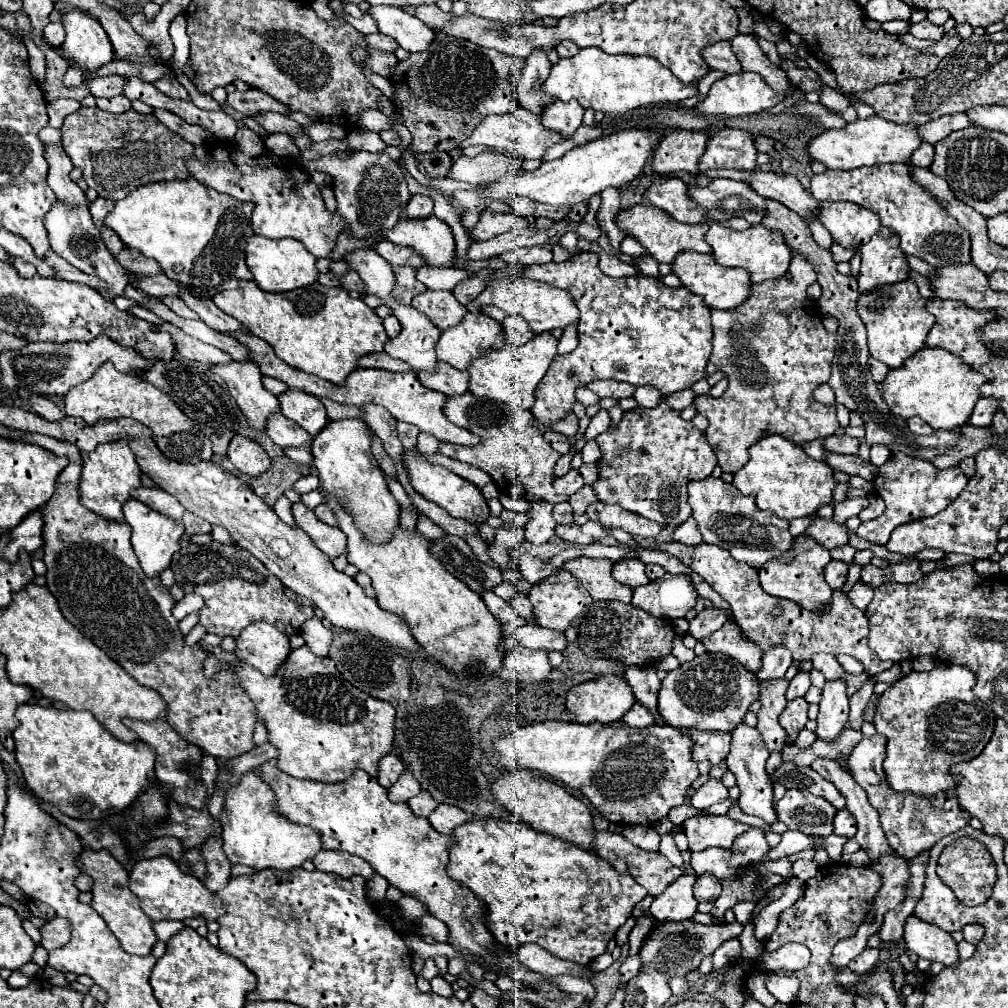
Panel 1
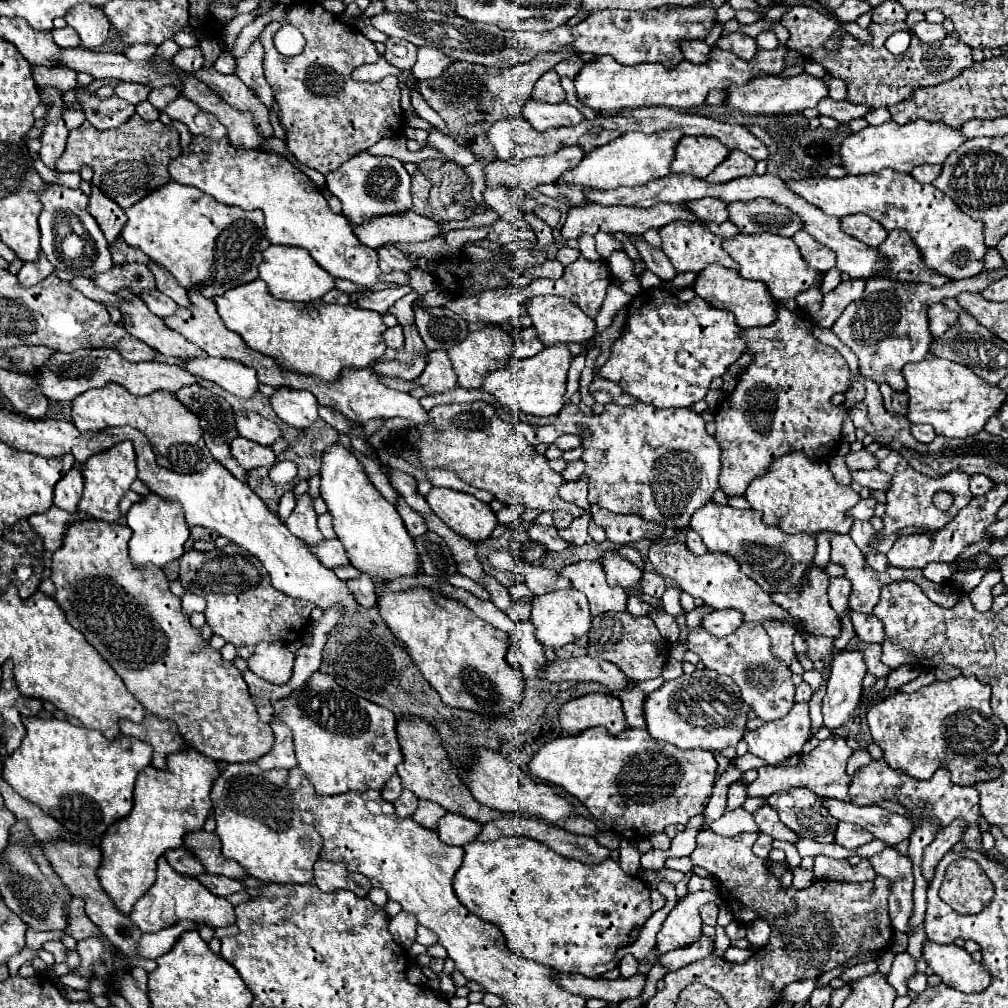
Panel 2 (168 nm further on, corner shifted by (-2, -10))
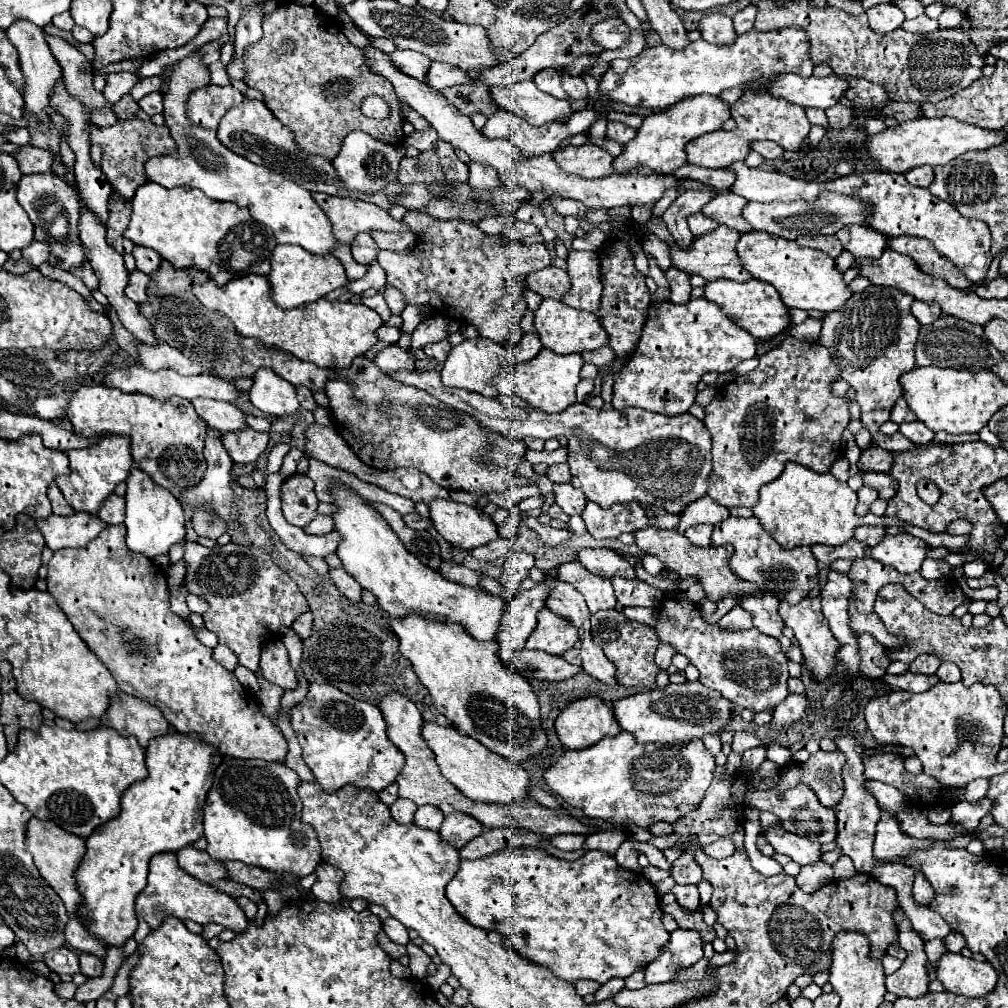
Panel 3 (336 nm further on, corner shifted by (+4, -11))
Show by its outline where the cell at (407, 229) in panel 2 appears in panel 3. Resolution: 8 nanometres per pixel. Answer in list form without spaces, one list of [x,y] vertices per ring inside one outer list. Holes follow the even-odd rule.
[[[312,194],[316,204],[324,210],[332,224],[332,232],[338,242],[352,244],[358,232],[384,230],[384,232],[408,232],[400,220],[394,220],[386,210],[368,204],[364,200],[336,198],[328,194]]]

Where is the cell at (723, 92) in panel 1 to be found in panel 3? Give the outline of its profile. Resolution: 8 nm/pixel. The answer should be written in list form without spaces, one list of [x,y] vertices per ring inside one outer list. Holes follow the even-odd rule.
[[[780,74],[772,88],[768,88],[770,94],[786,98],[792,104],[800,104],[804,108],[832,108],[840,102],[840,98],[850,88],[846,78],[838,76],[826,76],[826,78],[802,78],[796,74]]]

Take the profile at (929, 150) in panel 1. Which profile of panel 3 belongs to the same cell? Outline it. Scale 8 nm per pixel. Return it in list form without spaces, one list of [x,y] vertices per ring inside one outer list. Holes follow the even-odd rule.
[[[918,166],[918,168],[912,168],[908,170],[906,174],[906,180],[912,184],[912,186],[922,186],[922,188],[928,188],[934,180],[934,172],[930,166]]]

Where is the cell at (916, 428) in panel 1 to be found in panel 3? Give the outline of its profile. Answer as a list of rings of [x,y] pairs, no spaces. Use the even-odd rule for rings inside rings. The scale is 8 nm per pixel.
[[[910,422],[910,424],[900,424],[900,432],[908,438],[908,440],[912,440],[914,444],[918,444],[918,446],[922,446],[922,444],[928,444],[930,440],[932,440],[932,430],[930,428],[926,428],[926,424],[924,422]]]

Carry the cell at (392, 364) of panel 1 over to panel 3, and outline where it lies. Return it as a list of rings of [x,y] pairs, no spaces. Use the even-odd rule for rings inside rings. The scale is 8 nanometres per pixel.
[[[388,346],[386,350],[382,350],[382,352],[374,358],[380,370],[384,370],[384,372],[394,372],[415,369],[415,358],[410,352],[402,352],[400,348],[392,350],[392,348],[396,348],[396,346]]]

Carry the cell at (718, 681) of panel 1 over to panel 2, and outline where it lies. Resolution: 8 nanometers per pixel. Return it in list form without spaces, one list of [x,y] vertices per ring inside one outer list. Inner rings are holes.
[[[696,669],[692,675],[680,675],[674,681],[666,681],[644,701],[646,731],[654,739],[672,743],[682,751],[734,747],[746,731],[748,711],[750,705],[742,703],[738,685],[728,675],[718,675],[710,669]]]

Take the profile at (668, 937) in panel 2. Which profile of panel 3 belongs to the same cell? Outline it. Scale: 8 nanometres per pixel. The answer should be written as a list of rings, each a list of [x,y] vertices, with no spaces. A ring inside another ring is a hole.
[[[674,930],[670,934],[668,948],[662,950],[656,962],[644,970],[644,982],[672,982],[682,968],[696,964],[702,958],[702,940],[694,930]]]

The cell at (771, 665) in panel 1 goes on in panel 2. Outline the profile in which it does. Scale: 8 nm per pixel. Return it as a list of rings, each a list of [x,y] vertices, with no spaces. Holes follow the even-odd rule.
[[[764,621],[764,629],[770,635],[770,645],[772,645],[772,655],[780,663],[790,665],[792,659],[796,657],[792,637],[796,629],[788,623],[776,623],[776,621]]]

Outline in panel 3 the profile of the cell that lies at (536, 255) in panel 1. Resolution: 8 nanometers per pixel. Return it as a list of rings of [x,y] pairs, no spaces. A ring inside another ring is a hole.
[[[550,266],[538,272],[532,272],[532,276],[526,278],[526,284],[530,290],[534,290],[536,294],[540,294],[542,298],[556,298],[562,300],[564,292],[568,292],[570,286],[570,278],[564,270]]]

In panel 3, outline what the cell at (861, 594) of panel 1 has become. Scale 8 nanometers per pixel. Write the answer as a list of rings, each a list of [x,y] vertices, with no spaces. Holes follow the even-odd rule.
[[[870,634],[858,636],[858,648],[860,648],[860,674],[878,680],[886,674],[886,668],[890,664],[886,650],[878,644],[878,640]]]

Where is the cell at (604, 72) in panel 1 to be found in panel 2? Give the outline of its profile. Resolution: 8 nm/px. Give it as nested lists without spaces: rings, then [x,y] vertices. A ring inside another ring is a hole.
[[[784,45],[776,51],[760,49],[752,61],[742,61],[740,57],[722,51],[718,47],[712,49],[712,57],[704,65],[692,65],[690,61],[682,61],[674,69],[666,69],[660,63],[642,63],[642,65],[622,65],[608,55],[602,55],[594,61],[584,63],[582,71],[574,77],[574,87],[578,93],[578,101],[584,107],[594,109],[596,113],[618,113],[622,109],[638,109],[664,105],[670,109],[690,109],[704,103],[708,91],[712,89],[728,89],[734,83],[748,83],[752,77],[760,73],[776,75],[784,69]]]

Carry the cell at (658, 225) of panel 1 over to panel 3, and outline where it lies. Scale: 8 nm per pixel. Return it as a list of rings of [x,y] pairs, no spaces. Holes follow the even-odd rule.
[[[652,218],[652,220],[648,222],[648,226],[650,226],[650,232],[654,232],[660,240],[664,240],[664,242],[670,246],[670,250],[672,250],[672,262],[674,262],[676,268],[680,268],[680,270],[684,270],[684,272],[688,272],[688,274],[698,274],[698,276],[706,278],[708,282],[718,280],[718,278],[736,280],[736,282],[748,282],[748,280],[750,280],[750,278],[748,278],[748,272],[744,272],[744,266],[740,264],[740,256],[738,256],[738,252],[736,252],[736,240],[740,238],[740,234],[738,234],[736,230],[718,226],[714,232],[696,238],[696,240],[692,242],[692,248],[682,250],[682,248],[674,242],[672,234],[668,232],[668,228],[664,228],[662,218]]]

